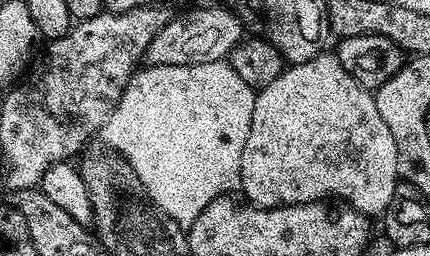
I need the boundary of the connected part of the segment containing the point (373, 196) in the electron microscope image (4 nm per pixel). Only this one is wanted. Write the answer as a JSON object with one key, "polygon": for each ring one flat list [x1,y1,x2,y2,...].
{"polygon":[[319,53,305,63,293,63,285,66,284,72,270,85,259,88,256,91,254,101,254,117,250,125,250,137,246,137,246,149,242,149,242,161,240,162,239,190,244,190,243,198,254,207,289,207,299,203,318,203,327,200,327,195,337,195,347,206,355,211,361,211,369,217,383,216,384,211,390,205,390,201,396,195,398,184,401,182,398,169,398,145,394,145,394,133,390,133,390,125,382,121,382,113,378,113,375,94,363,87,350,72,347,72,340,64,337,56,330,53]]}

